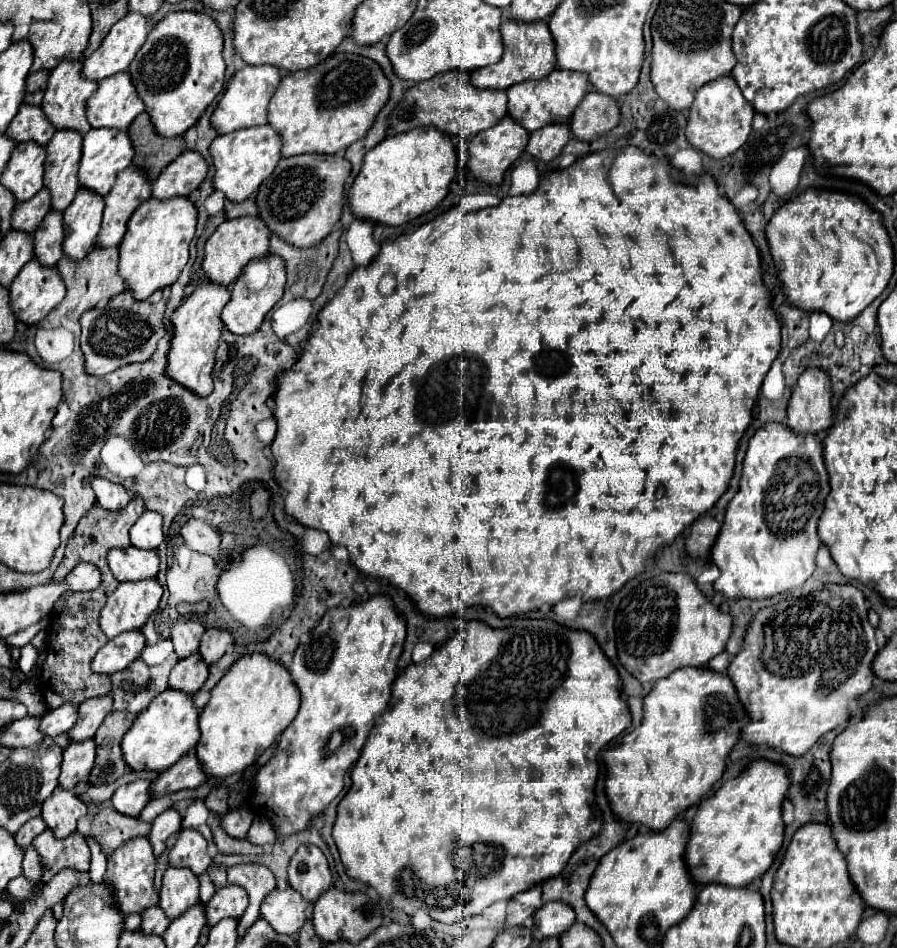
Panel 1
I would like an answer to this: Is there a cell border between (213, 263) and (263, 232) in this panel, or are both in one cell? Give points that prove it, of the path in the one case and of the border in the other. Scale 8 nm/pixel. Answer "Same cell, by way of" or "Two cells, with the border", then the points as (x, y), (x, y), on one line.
Same cell, by way of (237, 239), (252, 234)

